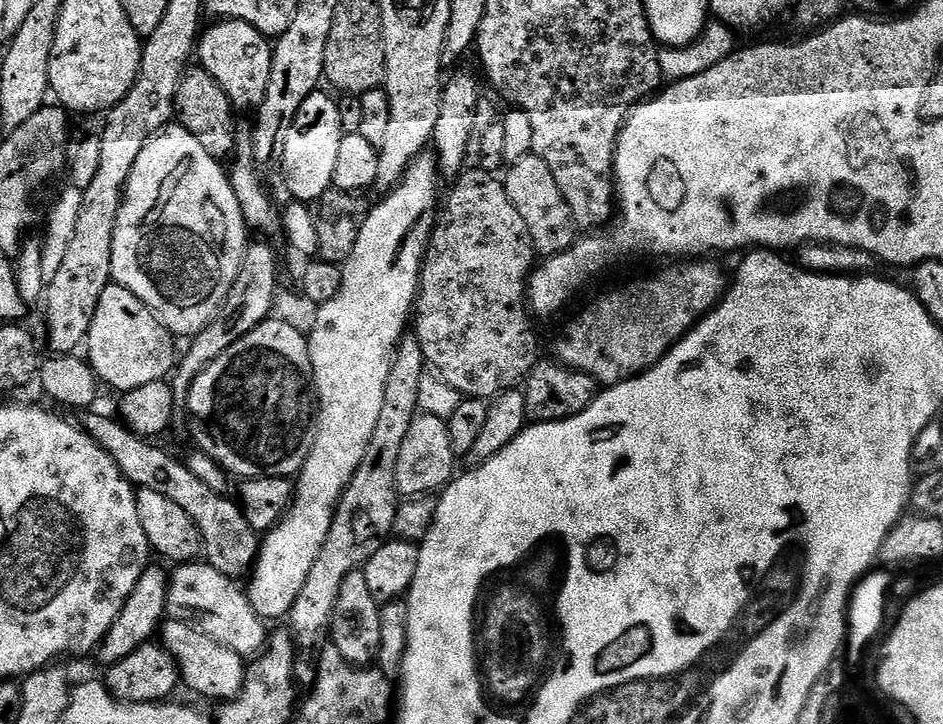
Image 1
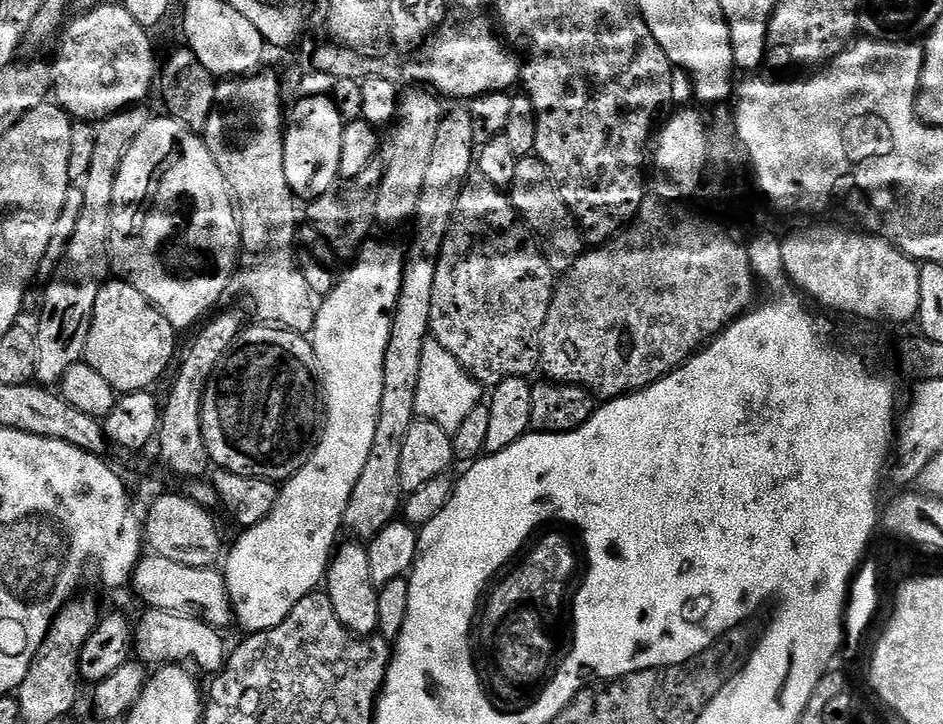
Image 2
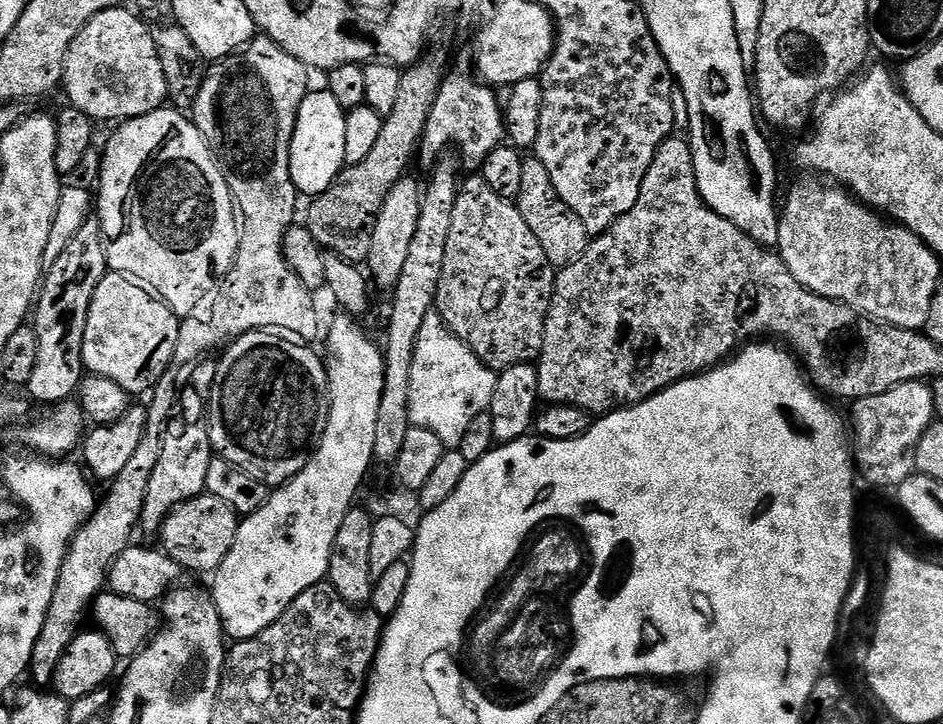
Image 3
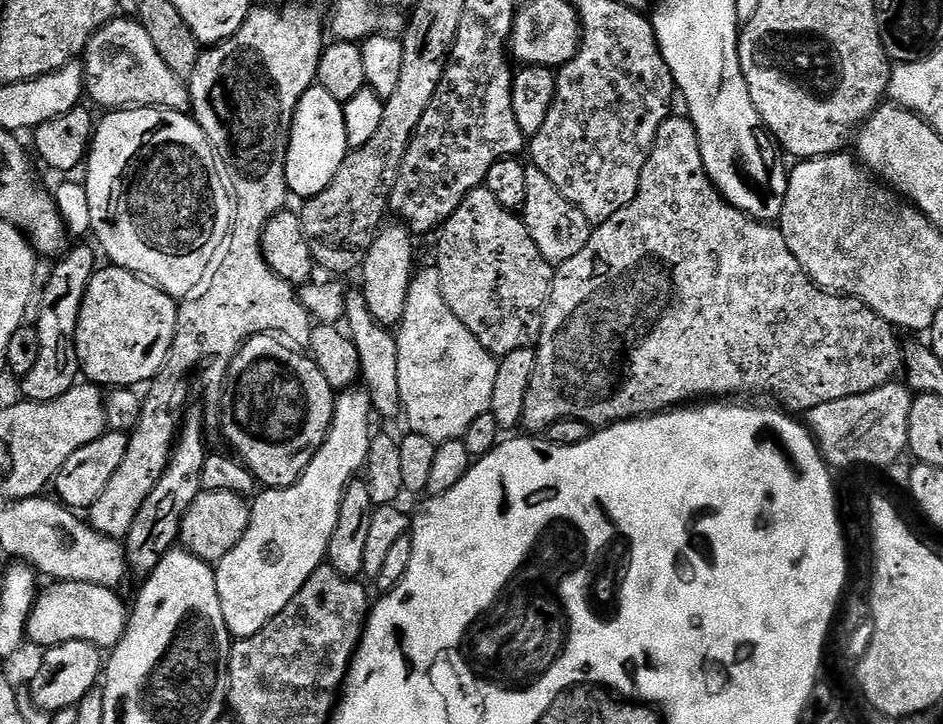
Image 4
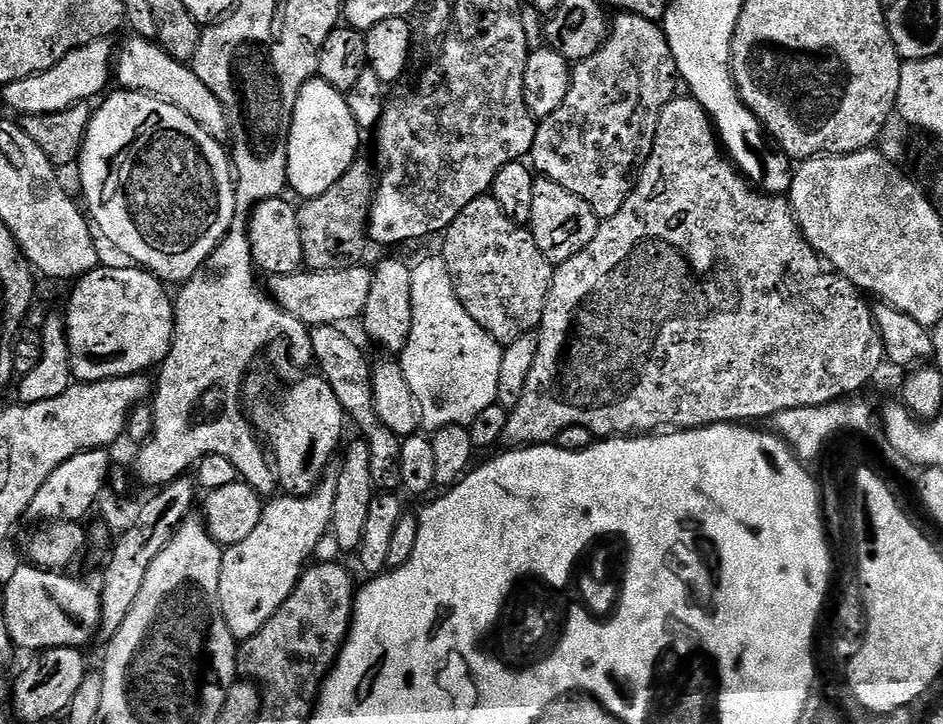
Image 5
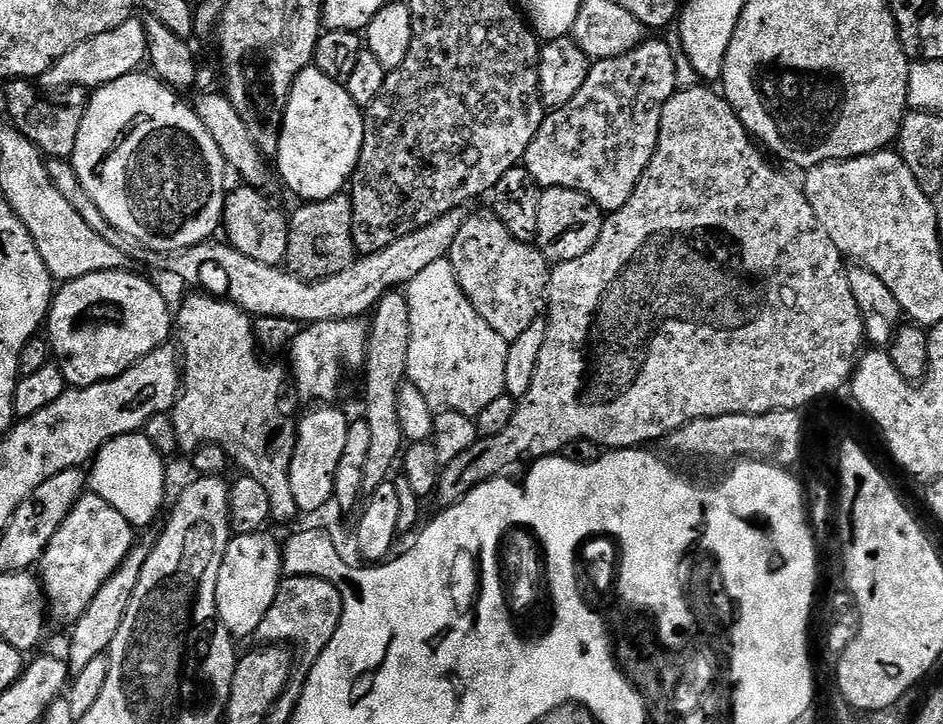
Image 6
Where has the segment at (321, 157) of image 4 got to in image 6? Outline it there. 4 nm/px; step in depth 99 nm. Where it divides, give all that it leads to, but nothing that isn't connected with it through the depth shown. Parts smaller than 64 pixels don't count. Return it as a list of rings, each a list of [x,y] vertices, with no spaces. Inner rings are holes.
[[[315,66],[303,68],[290,90],[280,145],[274,157],[279,179],[281,176],[285,186],[304,202],[341,195],[358,166],[363,141],[364,112],[350,98],[347,87]]]

